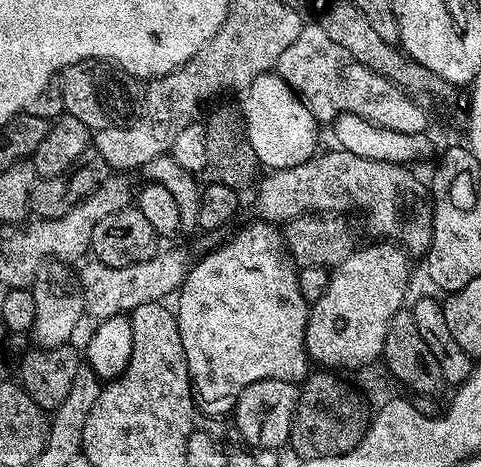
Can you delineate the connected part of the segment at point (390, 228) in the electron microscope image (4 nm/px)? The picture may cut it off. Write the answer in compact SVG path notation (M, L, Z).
M338 147L332 148L332 150L332 153L320 152L297 167L268 172L266 174L268 177L264 176L257 185L259 213L263 216L260 218L267 223L286 223L305 213L327 215L334 211L336 214L343 215L348 212L346 209L359 208L363 212L363 221L367 224L368 231L373 235L372 238L390 239L411 255L414 253L426 254L428 247L431 246L435 206L428 186L424 182L422 185L415 178L415 169L389 162L375 162L373 159L361 158Z

